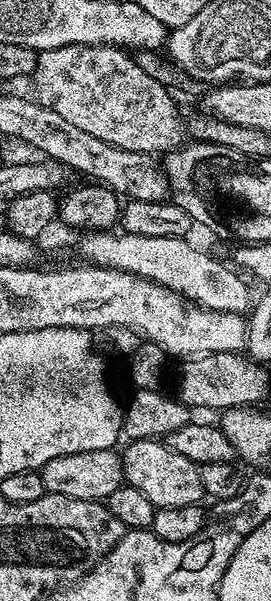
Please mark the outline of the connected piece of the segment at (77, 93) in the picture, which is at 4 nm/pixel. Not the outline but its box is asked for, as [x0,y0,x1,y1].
[30,45,186,153]

